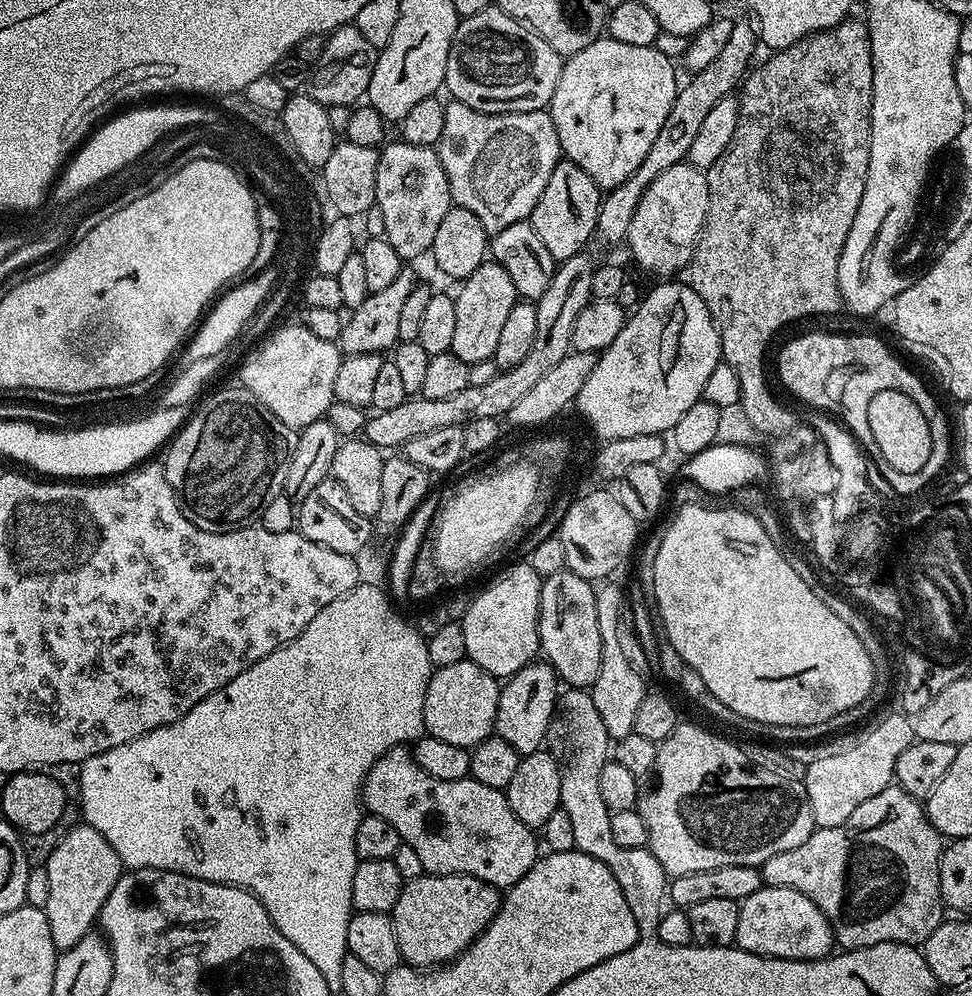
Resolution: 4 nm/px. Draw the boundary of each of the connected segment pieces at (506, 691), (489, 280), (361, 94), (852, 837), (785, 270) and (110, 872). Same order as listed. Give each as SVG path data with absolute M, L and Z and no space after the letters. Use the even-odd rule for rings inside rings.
M533 662L518 670L501 687L496 711L495 735L501 736L521 756L539 752L548 739L548 728L558 708L558 677L546 662Z
M498 263L480 264L478 270L474 270L474 274L470 274L462 281L460 293L455 301L452 353L469 365L493 359L498 350L498 337L506 323L506 317L518 302L518 295L510 274Z
M354 26L335 28L327 37L321 57L310 66L306 94L325 108L352 106L365 99L378 49L363 38Z
M889 786L886 790L882 790L882 794L874 794L874 798L866 798L866 802L862 802L862 806L858 806L858 810L854 810L854 814L846 818L846 822L842 822L839 826L816 828L810 834L810 838L802 842L802 846L794 846L794 850L774 854L774 858L766 858L766 862L759 865L760 879L769 888L793 888L806 894L806 898L810 898L810 902L814 902L814 906L822 910L824 917L832 921L832 935L841 949L865 948L882 942L922 946L928 941L930 934L934 934L934 930L938 930L938 926L946 919L940 903L940 879L938 878L941 851L942 837L939 830L928 821L925 805L910 794L906 794L906 790L902 790L899 786Z
M845 18L840 24L835 24L834 27L826 29L824 32L816 32L813 36L802 38L798 42L794 42L794 46L789 48L781 48L773 51L772 56L765 64L757 63L755 67L749 71L746 79L743 81L742 87L738 92L739 99L739 116L736 119L736 129L734 136L730 140L730 144L726 146L725 152L716 162L712 168L707 169L706 175L708 178L708 217L704 220L704 228L700 232L700 239L696 242L696 248L692 251L692 263L690 265L689 274L686 277L687 283L698 294L698 298L702 298L702 302L706 302L706 310L710 310L712 321L716 323L716 328L720 332L720 354L723 363L734 366L735 372L738 374L738 383L742 385L742 394L740 395L740 405L745 408L746 418L752 423L753 429L758 433L765 432L766 435L772 438L779 438L784 436L785 433L795 429L798 424L798 419L794 413L788 408L783 408L782 405L776 401L774 393L768 389L768 380L764 377L764 351L768 348L768 343L772 340L772 335L779 330L783 324L788 324L791 320L800 320L803 316L828 316L831 312L841 311L842 301L840 298L840 287L838 286L838 260L842 254L842 246L846 242L846 234L850 234L850 226L854 226L854 214L858 214L858 202L862 202L862 190L866 190L866 174L870 166L870 134L872 133L872 55L870 54L870 38L868 37L868 26L863 19L852 20L853 18Z
M81 822L61 835L46 867L50 874L50 894L43 910L46 922L50 922L50 938L54 938L58 950L67 950L78 946L93 931L106 898L110 898L110 890L120 880L122 865L118 854L114 854L114 846L98 830Z

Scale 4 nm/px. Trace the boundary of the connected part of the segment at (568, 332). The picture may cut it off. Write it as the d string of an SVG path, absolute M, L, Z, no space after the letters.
M581 254L563 261L555 269L546 292L535 301L538 330L534 334L534 343L526 353L526 358L522 358L518 366L497 371L493 381L486 382L483 386L468 386L466 390L450 398L426 398L417 394L404 400L402 406L394 406L394 410L382 410L369 415L364 425L363 439L370 441L375 448L396 450L406 445L411 439L430 434L442 427L463 426L474 418L500 420L507 417L510 406L515 406L552 367L558 366L558 362L562 362L562 358L568 356L572 348L574 322L578 314L582 314L589 300L593 299L593 269L594 260L591 260L588 254Z

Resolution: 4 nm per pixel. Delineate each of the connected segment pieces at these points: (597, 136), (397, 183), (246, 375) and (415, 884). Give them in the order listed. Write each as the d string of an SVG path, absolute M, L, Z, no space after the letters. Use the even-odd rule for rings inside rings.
M601 38L563 61L550 105L554 130L558 130L561 153L574 166L582 166L601 189L620 185L632 169L642 166L642 158L654 146L654 138L658 138L658 130L662 130L662 122L666 122L678 91L672 59L653 46L629 46L627 42Z
M405 142L385 143L379 149L376 204L386 222L383 239L394 246L401 261L416 260L427 253L434 242L442 218L453 207L448 179L442 170L435 147L412 145Z
M303 323L279 328L269 332L243 357L239 365L239 383L254 394L274 418L283 422L285 429L299 430L310 426L310 422L327 417L328 408L334 402L334 377L338 375L342 353L333 341L310 334Z
M420 874L417 880L409 879L390 911L394 926L394 938L398 938L401 961L411 964L414 968L427 970L456 959L487 930L489 922L498 914L501 903L502 896L498 889L473 876Z

